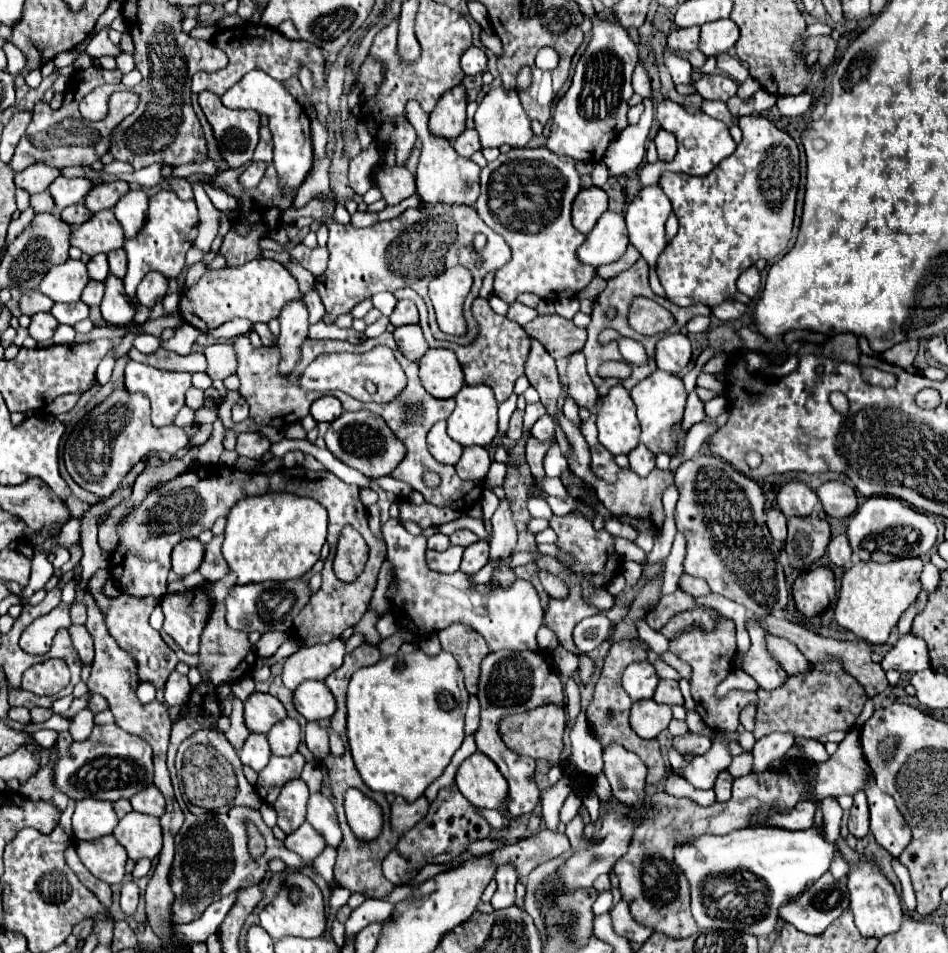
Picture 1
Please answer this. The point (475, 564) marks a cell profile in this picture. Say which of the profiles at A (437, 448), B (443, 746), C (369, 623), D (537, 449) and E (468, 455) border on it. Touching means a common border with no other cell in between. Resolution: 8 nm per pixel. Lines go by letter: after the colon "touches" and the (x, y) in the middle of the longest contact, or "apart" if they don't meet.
A: apart
B: apart
C: apart
D: apart
E: apart

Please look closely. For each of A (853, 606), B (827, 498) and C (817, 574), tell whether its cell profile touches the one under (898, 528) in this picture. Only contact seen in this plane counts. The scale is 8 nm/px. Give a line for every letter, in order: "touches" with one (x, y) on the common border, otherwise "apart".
A: touches (888, 561)
B: touches (856, 510)
C: apart

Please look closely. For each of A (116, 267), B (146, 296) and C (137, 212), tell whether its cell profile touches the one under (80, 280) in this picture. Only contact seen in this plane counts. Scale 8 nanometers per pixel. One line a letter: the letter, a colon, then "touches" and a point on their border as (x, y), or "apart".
A: apart
B: apart
C: apart

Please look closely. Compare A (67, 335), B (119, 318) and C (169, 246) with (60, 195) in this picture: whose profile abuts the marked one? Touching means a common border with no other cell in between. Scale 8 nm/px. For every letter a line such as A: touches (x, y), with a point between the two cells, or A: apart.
A: apart
B: apart
C: apart

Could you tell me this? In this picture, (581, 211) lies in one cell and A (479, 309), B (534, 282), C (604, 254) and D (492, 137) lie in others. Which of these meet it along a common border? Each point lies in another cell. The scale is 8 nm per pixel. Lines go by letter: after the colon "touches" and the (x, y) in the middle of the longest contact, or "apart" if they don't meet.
A: apart
B: touches (571, 218)
C: touches (597, 220)
D: apart

